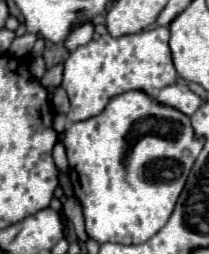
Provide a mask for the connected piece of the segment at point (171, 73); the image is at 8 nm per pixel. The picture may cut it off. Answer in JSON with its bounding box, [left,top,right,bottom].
[61,26,177,122]

